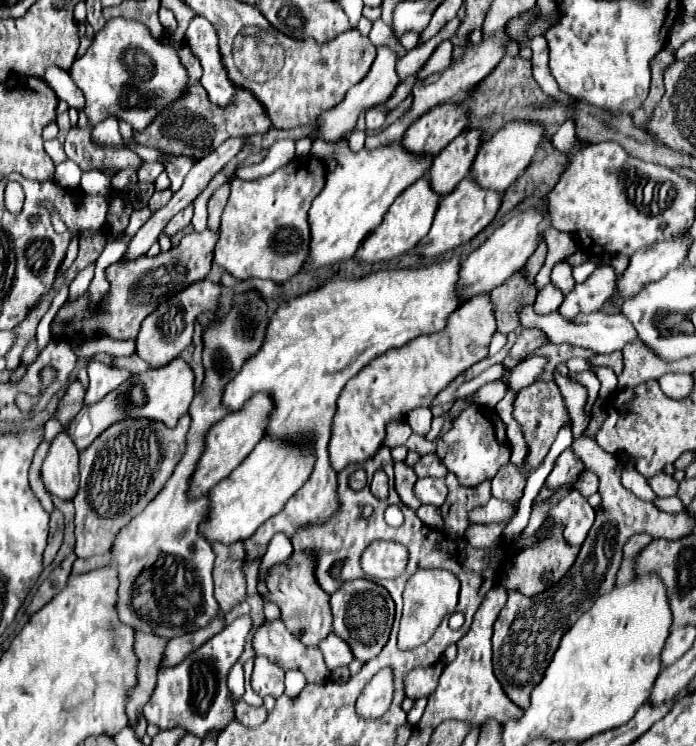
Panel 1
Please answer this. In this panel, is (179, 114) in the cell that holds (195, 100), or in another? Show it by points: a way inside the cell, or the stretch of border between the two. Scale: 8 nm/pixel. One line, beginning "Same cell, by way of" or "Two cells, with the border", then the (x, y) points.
Same cell, by way of (183, 102)

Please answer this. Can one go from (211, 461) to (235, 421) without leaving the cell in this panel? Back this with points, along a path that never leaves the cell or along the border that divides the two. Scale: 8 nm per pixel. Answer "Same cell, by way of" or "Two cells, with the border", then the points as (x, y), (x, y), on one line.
Same cell, by way of (229, 443)

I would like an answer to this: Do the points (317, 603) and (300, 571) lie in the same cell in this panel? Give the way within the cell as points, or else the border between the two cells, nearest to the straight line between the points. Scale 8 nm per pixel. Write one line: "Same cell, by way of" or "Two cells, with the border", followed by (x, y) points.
Same cell, by way of (307, 589)

